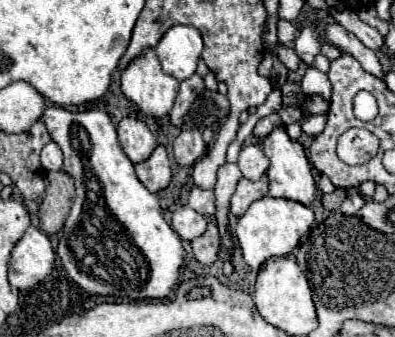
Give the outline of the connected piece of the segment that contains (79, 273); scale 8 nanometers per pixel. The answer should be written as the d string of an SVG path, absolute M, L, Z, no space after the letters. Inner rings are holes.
M48 107L42 115L44 125L54 143L64 153L64 171L72 175L76 185L76 199L66 219L58 241L58 255L68 277L84 291L98 295L116 295L132 299L162 299L168 297L178 283L178 269L184 263L184 249L180 237L164 221L156 195L152 195L136 177L134 163L124 155L116 139L116 127L102 109L90 109L82 113L68 111L64 107Z

